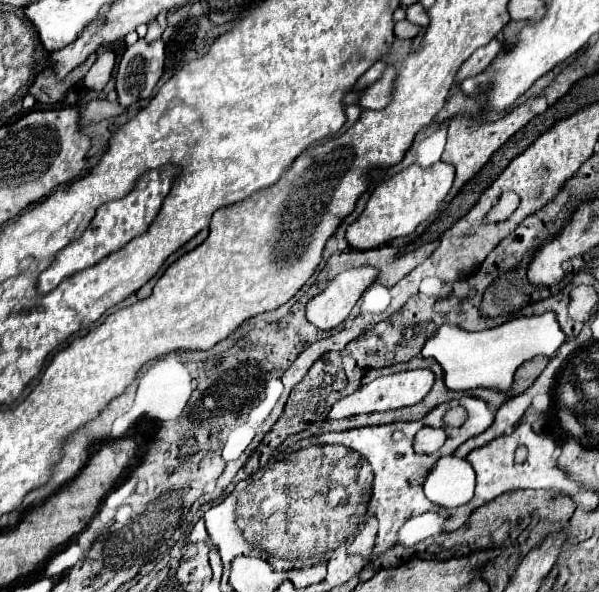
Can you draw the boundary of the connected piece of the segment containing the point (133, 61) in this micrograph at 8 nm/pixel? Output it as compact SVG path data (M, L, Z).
M138 39L128 47L118 63L116 93L118 103L128 107L140 99L148 99L164 71L164 43L162 39L146 43Z

